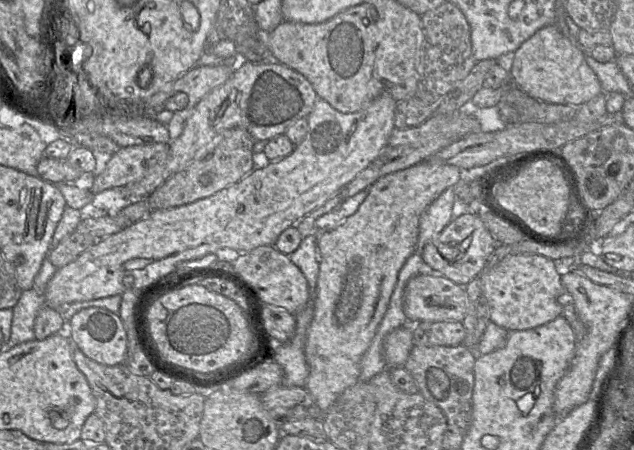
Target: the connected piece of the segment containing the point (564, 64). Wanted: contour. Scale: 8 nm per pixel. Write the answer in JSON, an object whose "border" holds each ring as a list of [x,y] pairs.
{"border":[[[554,24],[539,29],[511,57],[496,61],[506,69],[509,80],[514,85],[543,102],[579,107],[603,92],[596,74],[585,60],[584,52],[564,36]]]}

